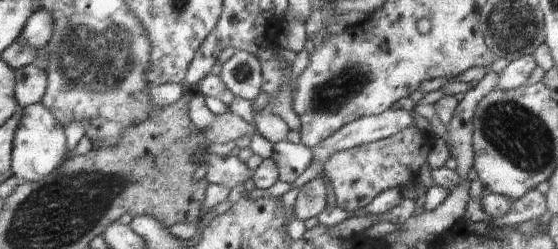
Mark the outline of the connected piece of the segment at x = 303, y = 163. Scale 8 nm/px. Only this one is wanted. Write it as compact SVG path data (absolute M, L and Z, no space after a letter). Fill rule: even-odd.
M286 140L273 144L271 158L276 164L280 181L293 181L312 164L313 153L304 144Z

